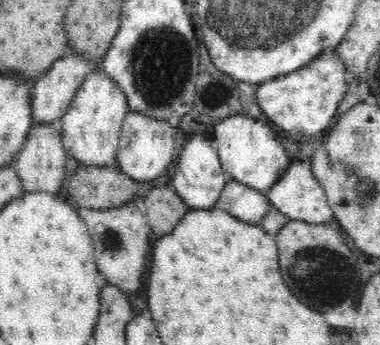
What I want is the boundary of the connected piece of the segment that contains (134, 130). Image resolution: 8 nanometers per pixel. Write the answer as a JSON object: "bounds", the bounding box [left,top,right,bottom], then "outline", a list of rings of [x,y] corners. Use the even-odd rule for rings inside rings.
{"bounds":[116,111,177,183],"outline":[[[129,111],[124,118],[119,137],[116,167],[138,183],[158,179],[172,163],[172,155],[177,148],[176,133],[177,128],[172,127],[168,120]]]}

